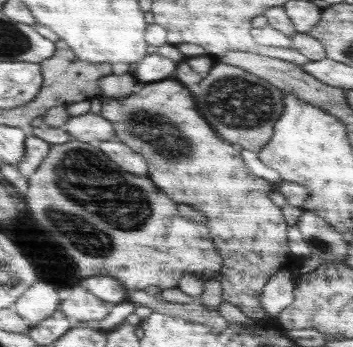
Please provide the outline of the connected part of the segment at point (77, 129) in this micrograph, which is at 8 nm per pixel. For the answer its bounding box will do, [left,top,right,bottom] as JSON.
[60,114,116,144]

